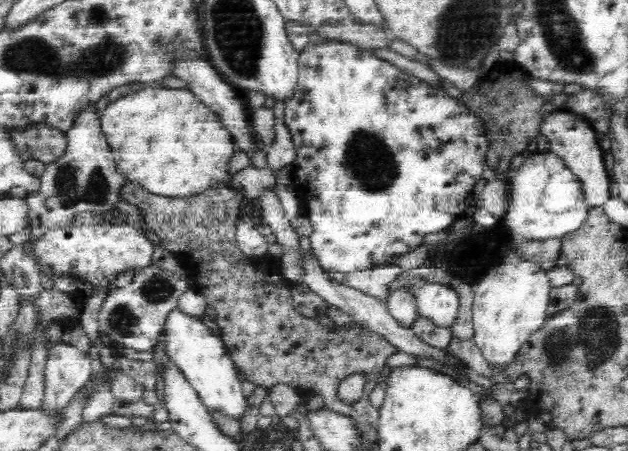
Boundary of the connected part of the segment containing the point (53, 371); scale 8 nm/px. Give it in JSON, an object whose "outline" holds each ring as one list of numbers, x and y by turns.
{"outline":[[54,343,45,364,45,397,42,407,49,411,68,406,70,400,94,374,91,359,72,345]]}

